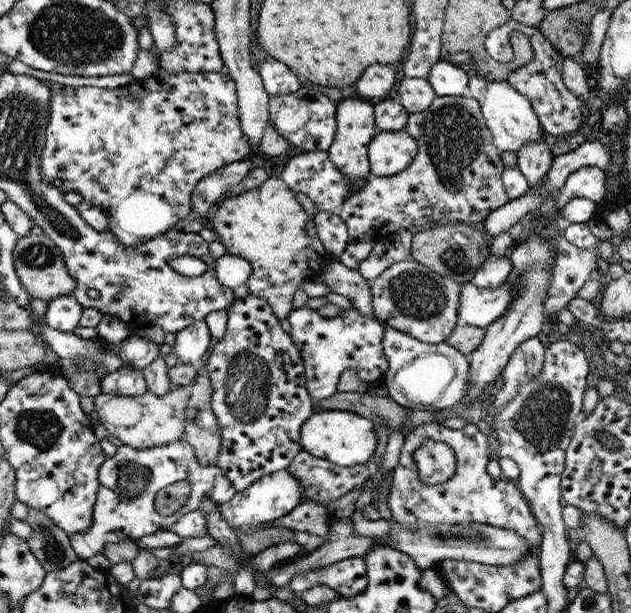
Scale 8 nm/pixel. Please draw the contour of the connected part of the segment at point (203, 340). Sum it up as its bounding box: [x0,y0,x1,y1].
[172,319,213,365]

